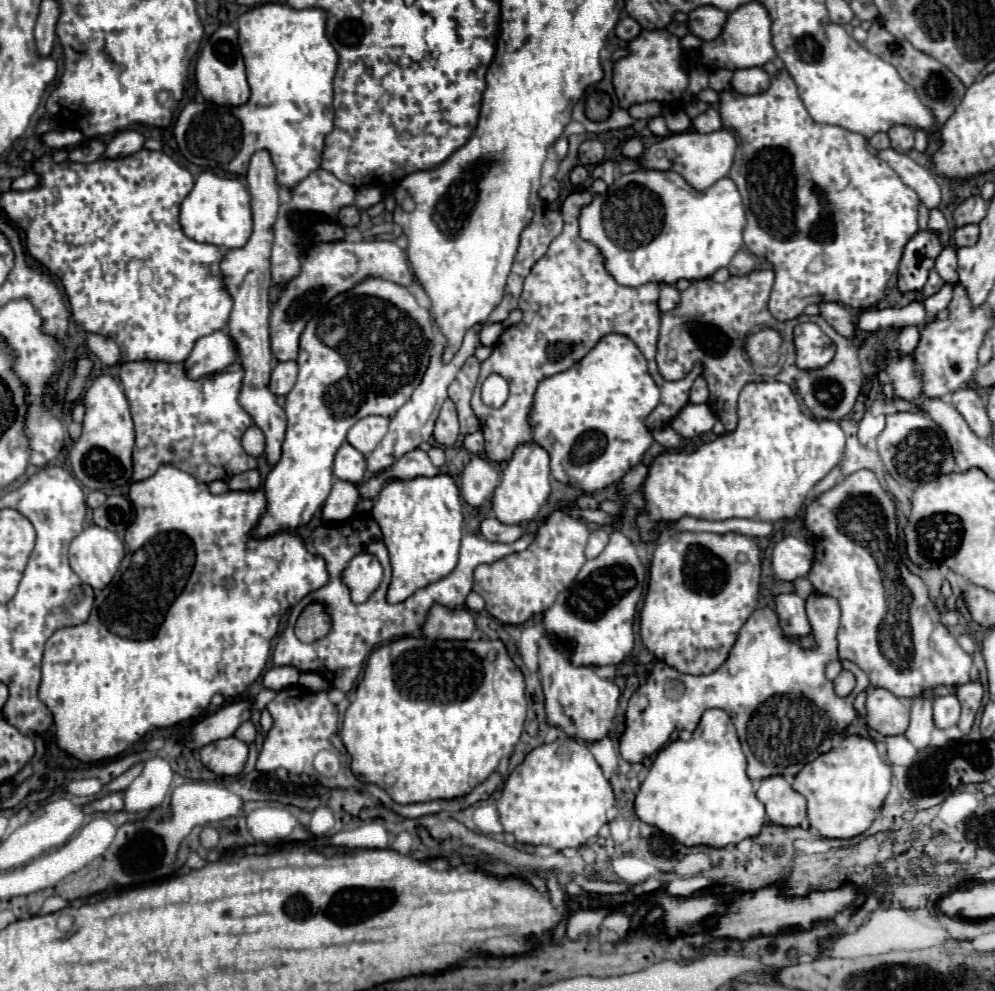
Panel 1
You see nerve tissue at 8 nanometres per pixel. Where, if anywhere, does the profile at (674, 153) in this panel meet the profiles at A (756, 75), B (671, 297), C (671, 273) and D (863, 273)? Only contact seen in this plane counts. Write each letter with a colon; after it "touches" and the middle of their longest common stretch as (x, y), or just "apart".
A: apart
B: apart
C: touches (684, 178)
D: touches (737, 147)

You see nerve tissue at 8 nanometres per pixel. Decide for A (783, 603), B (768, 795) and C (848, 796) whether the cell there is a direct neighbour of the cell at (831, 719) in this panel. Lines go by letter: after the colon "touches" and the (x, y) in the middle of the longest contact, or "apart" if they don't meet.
A: touches (782, 627)
B: touches (775, 774)
C: touches (815, 757)

